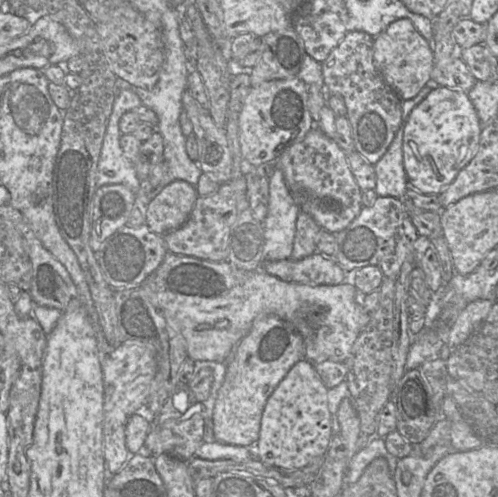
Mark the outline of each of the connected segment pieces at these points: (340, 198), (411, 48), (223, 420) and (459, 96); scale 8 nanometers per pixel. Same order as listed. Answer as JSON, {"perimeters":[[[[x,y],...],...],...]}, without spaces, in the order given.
{"perimeters":[[[[313,126],[302,141],[285,149],[272,165],[281,169],[289,193],[299,209],[331,233],[344,230],[363,208],[362,191],[350,170],[347,155],[335,140]]],[[[411,20],[392,22],[374,38],[374,65],[386,84],[404,101],[414,98],[430,80],[434,67],[432,43],[417,31]]],[[[276,316],[255,319],[252,329],[239,341],[234,354],[226,364],[225,377],[217,393],[212,413],[215,441],[252,448],[259,438],[261,417],[268,398],[290,369],[303,359],[305,359],[303,338],[292,324]]],[[[439,86],[411,111],[403,138],[403,165],[408,187],[425,195],[439,195],[474,158],[482,124],[468,94]]]]}

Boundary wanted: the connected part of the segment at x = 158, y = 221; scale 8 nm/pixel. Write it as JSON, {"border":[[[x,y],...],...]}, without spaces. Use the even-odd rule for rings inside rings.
{"border":[[[188,182],[170,183],[148,204],[145,225],[160,236],[177,230],[186,223],[198,197],[196,187]]]}

